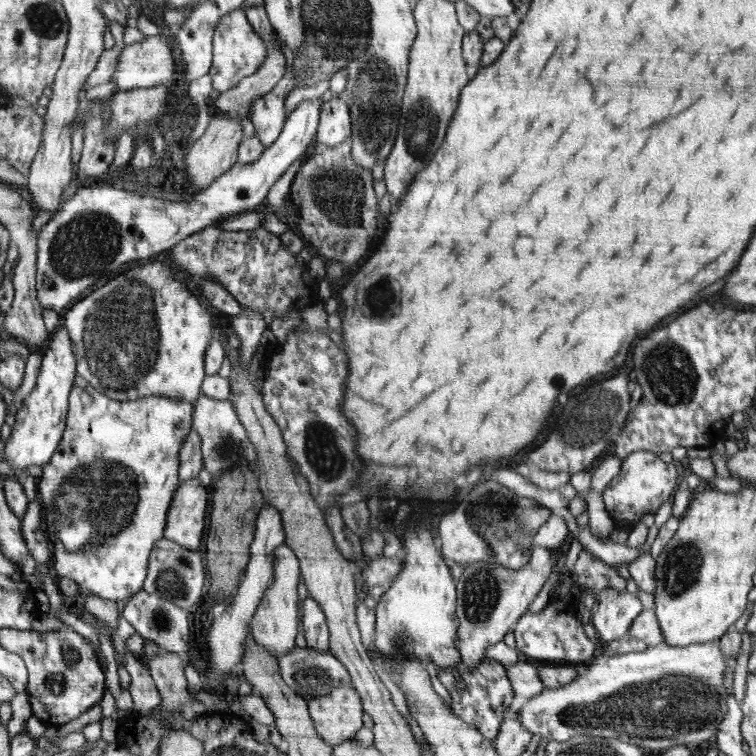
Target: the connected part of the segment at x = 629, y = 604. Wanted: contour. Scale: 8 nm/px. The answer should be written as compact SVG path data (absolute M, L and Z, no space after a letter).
M606 587L598 594L598 607L591 611L592 624L600 640L606 643L618 640L628 634L631 622L642 612L642 603L626 589L619 593Z

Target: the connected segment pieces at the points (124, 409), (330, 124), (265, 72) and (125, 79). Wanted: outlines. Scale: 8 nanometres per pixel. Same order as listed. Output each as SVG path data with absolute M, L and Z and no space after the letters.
M76 375L75 388L72 391L68 402L70 411L67 414L66 431L63 439L60 440L58 450L52 456L50 462L43 465L43 475L36 479L38 500L43 506L43 522L45 533L52 544L52 560L48 564L55 577L68 577L76 581L79 586L79 593L88 595L98 595L108 600L117 602L123 600L128 602L132 595L136 595L143 590L143 584L147 580L147 568L151 552L154 550L156 542L164 538L163 532L166 526L166 519L172 496L178 488L179 476L179 452L182 450L184 440L190 435L192 429L192 418L194 415L194 405L184 400L170 400L164 396L148 396L144 399L136 399L120 402L111 400L104 393L98 392L83 377Z
M332 97L323 102L317 126L317 142L331 146L342 144L344 138L350 136L350 130L353 130L350 122L351 112L348 112L343 97Z
M279 45L271 48L268 52L267 60L263 66L255 72L254 75L247 76L242 80L238 86L232 87L228 91L224 91L219 94L217 99L214 99L212 105L216 108L216 113L236 113L242 112L244 108L250 107L251 102L256 98L262 97L268 94L281 80L285 77L287 71L287 56L282 53Z
M162 35L147 36L141 42L126 45L121 50L116 72L113 79L118 86L118 91L129 91L132 89L150 88L150 86L164 85L164 82L172 81L178 72L174 64L172 50Z

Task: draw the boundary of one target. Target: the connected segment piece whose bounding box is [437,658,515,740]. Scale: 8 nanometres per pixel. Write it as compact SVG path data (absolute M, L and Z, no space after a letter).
M484 658L483 662L477 664L473 669L462 666L454 669L442 669L438 672L437 677L451 694L455 692L453 687L455 680L463 679L467 683L465 696L455 696L450 705L465 723L471 724L485 737L494 740L503 721L504 711L512 704L515 695L507 675L507 667L493 658Z

